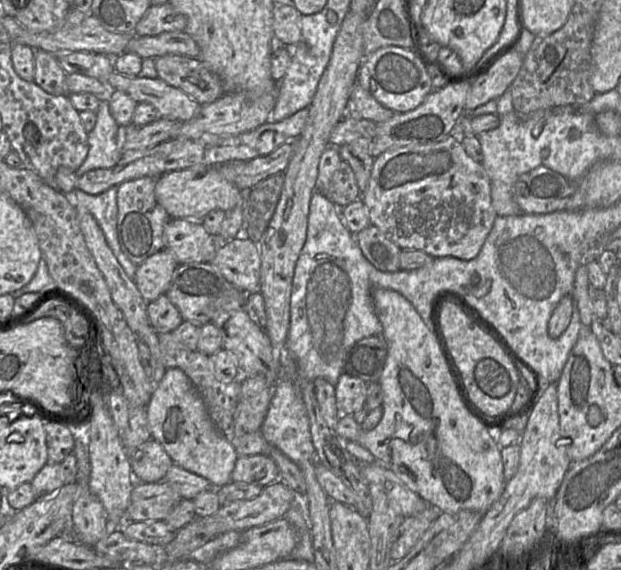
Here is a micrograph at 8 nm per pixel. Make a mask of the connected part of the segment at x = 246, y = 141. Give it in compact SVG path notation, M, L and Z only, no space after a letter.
M309 108L299 110L294 115L276 123L265 123L255 130L239 135L205 134L199 139L171 139L151 149L124 150L121 159L113 168L95 169L77 176L75 171L59 167L53 180L47 183L63 194L78 189L90 195L98 195L113 186L142 177L158 178L172 171L188 169L192 166L215 166L229 161L248 161L269 155L281 145L295 141L302 133L309 115Z

